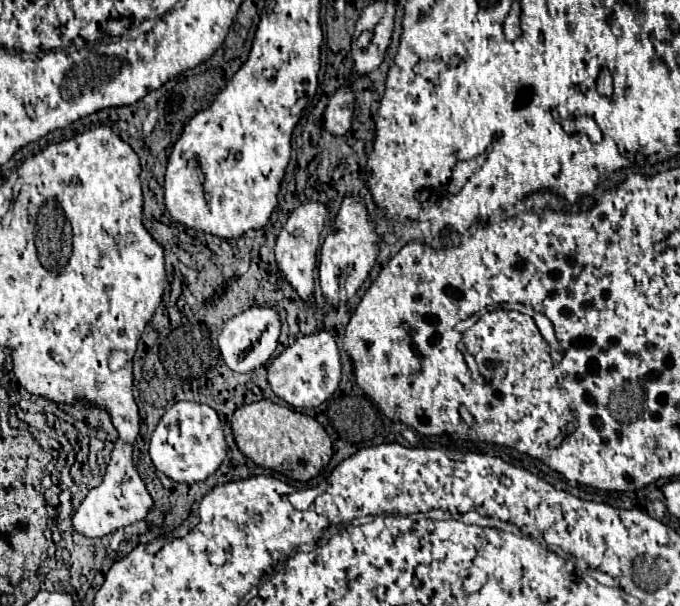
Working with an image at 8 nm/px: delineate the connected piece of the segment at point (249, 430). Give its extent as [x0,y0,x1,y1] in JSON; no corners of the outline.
[232,400,332,482]

